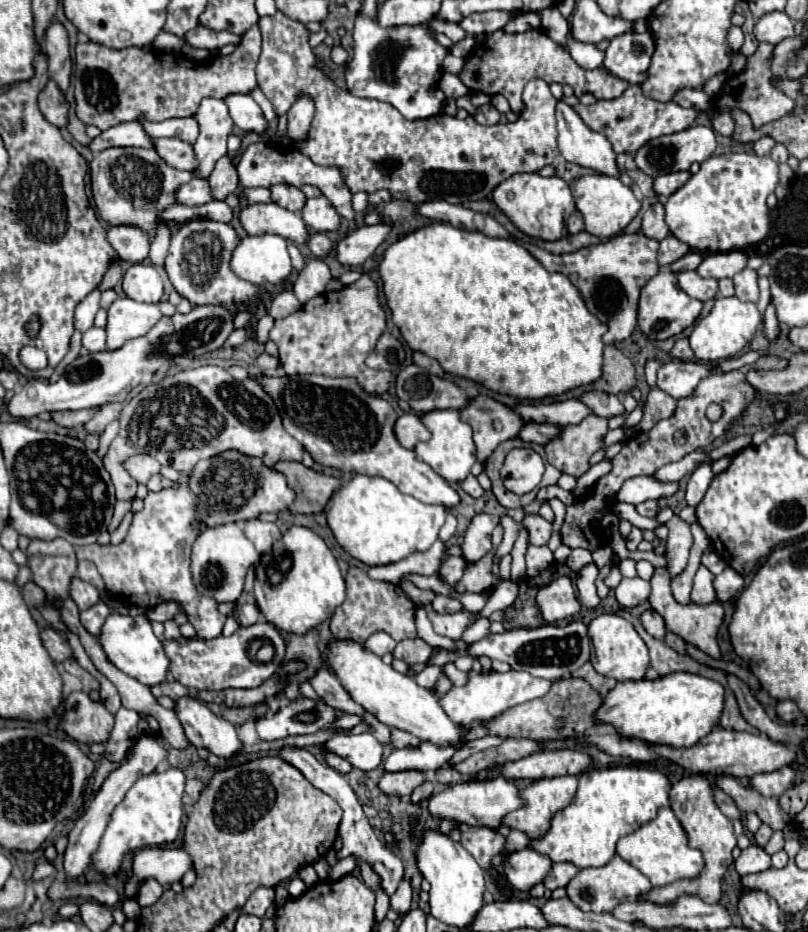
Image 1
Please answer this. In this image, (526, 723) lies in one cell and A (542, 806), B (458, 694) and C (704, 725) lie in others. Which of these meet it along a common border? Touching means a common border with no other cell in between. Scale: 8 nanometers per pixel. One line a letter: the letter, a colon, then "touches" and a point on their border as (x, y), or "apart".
A: apart
B: touches (516, 705)
C: touches (597, 710)

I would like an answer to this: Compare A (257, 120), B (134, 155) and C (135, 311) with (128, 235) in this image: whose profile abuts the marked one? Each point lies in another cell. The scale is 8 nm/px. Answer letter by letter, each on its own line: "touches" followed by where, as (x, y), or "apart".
A: apart
B: touches (133, 225)
C: apart

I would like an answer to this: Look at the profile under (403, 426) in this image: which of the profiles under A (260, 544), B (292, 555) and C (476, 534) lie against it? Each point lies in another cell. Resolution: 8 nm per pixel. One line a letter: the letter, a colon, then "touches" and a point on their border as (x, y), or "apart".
A: apart
B: apart
C: apart

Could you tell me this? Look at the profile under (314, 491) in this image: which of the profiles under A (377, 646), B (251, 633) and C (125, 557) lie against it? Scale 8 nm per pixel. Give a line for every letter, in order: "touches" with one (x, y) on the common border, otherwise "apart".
A: apart
B: apart
C: touches (294, 497)

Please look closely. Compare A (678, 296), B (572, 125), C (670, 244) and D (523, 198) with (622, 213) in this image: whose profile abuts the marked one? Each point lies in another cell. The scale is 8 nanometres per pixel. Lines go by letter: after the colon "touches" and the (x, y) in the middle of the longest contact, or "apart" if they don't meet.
A: apart
B: touches (607, 174)
C: apart
D: touches (573, 198)

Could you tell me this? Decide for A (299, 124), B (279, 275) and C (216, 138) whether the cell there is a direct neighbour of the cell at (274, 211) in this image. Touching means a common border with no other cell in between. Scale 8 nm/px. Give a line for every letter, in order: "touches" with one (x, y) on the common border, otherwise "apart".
A: apart
B: touches (271, 233)
C: apart

